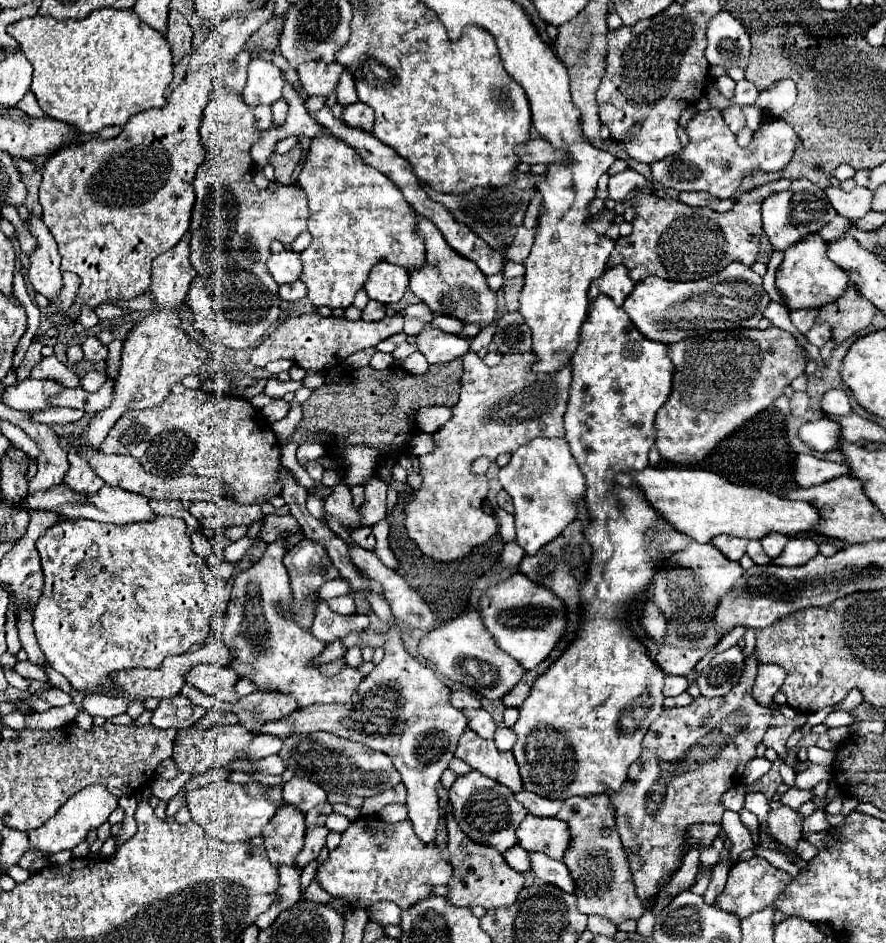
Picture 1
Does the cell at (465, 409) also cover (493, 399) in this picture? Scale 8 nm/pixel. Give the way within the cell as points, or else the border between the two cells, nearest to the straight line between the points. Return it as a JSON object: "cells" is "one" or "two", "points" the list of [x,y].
{"cells":"one","points":[[470,404]]}

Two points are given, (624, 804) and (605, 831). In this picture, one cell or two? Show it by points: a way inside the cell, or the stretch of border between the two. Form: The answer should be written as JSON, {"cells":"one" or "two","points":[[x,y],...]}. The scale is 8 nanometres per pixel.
{"cells":"two","points":[[607,794],[617,814],[617,831],[619,832],[628,864],[630,865],[637,895],[644,899],[644,901]]}

